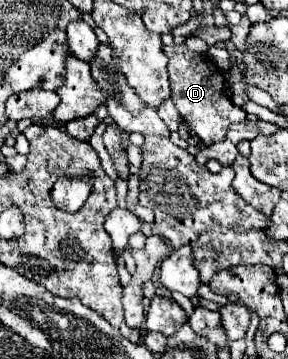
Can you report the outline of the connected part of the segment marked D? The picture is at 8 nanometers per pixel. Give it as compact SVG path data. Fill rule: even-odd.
M163 45L163 53L169 57L169 75L173 85L173 103L181 113L183 121L191 127L191 131L205 143L217 143L225 139L225 133L231 123L239 123L247 117L247 113L237 107L227 95L223 71L215 67L215 63L205 53L195 53L187 49L187 45Z

